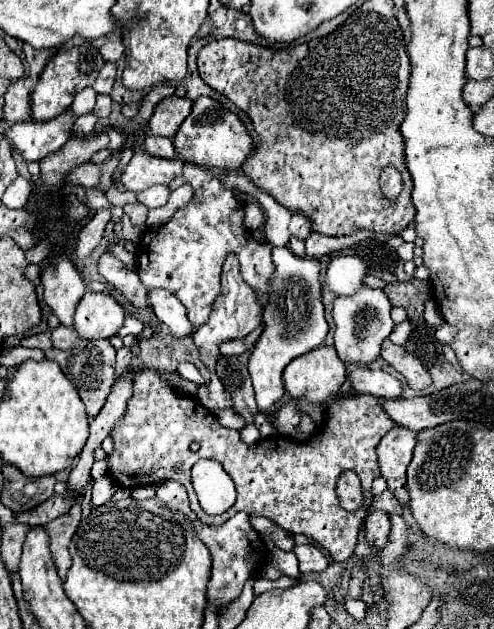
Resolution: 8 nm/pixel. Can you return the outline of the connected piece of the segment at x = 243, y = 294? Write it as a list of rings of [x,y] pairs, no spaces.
[[[231,254],[227,256],[225,264],[223,264],[223,274],[221,274],[221,284],[227,284],[221,292],[221,296],[215,300],[209,322],[201,328],[197,328],[193,332],[193,342],[199,350],[201,360],[207,364],[207,368],[215,368],[213,362],[219,356],[219,344],[227,342],[227,340],[237,340],[237,338],[245,338],[249,332],[253,332],[259,324],[261,324],[261,306],[257,302],[255,292],[249,288],[249,285],[243,282],[241,274],[239,274],[239,262],[237,258]]]

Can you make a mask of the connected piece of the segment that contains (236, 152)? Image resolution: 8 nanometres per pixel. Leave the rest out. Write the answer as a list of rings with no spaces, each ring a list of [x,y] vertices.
[[[199,96],[193,102],[191,114],[177,130],[173,144],[175,144],[175,152],[185,162],[201,164],[203,168],[211,168],[211,170],[241,170],[241,166],[253,152],[253,138],[243,126],[243,122],[237,118],[237,114],[223,108],[223,104],[219,104],[209,96]]]

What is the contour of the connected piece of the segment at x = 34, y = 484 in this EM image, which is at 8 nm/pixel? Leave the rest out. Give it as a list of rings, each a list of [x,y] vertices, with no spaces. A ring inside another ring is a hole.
[[[11,464],[3,466],[3,478],[5,478],[5,492],[13,498],[15,504],[5,504],[11,508],[15,514],[31,510],[45,502],[53,494],[55,478],[53,476],[43,476],[37,480],[25,478],[25,474]]]

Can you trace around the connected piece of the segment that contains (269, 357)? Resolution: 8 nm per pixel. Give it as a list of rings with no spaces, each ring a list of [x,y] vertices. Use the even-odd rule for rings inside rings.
[[[287,246],[273,248],[273,276],[269,288],[269,300],[263,306],[263,332],[249,356],[249,376],[253,380],[255,400],[261,412],[271,412],[285,394],[281,374],[285,366],[305,354],[325,344],[329,324],[325,320],[323,300],[321,300],[321,264],[317,258],[299,258]]]

